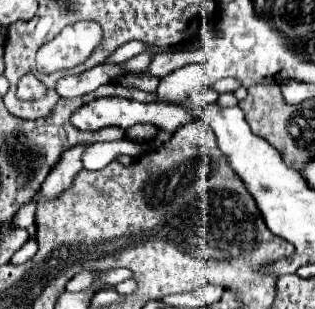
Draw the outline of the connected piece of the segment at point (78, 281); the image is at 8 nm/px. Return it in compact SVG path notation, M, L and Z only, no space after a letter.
M85 271L85 273L79 273L79 275L75 275L75 277L65 285L65 291L69 291L69 293L81 293L81 291L89 289L89 287L97 281L99 275L101 275L101 271Z

